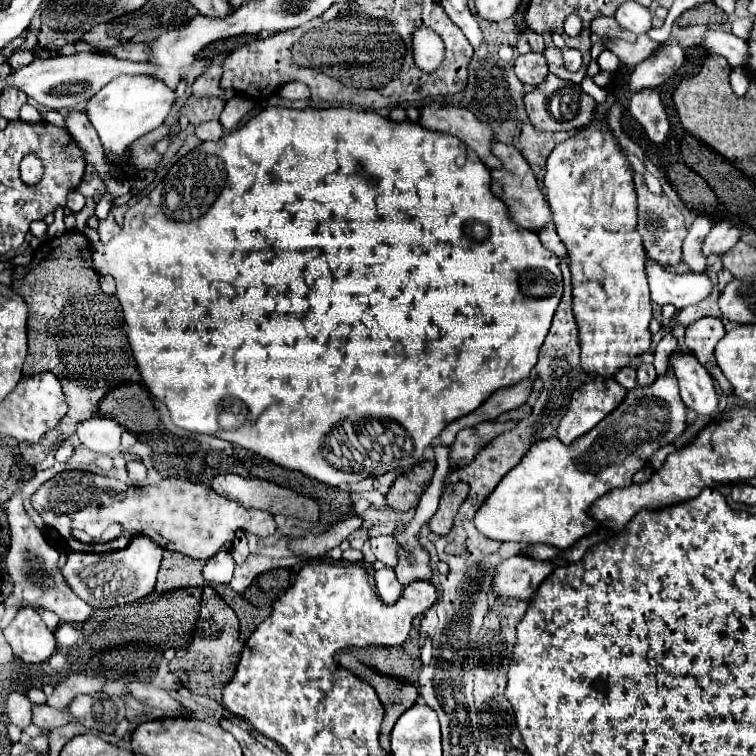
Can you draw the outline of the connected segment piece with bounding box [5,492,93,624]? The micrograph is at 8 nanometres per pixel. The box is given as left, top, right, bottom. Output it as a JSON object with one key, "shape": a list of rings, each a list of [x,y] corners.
{"shape":[[[19,492],[7,502],[7,518],[9,518],[9,530],[11,530],[11,544],[7,552],[7,572],[13,578],[13,592],[7,600],[7,604],[19,604],[19,606],[41,606],[47,610],[53,610],[63,622],[85,622],[91,614],[91,606],[85,604],[81,598],[73,594],[73,590],[63,582],[57,560],[59,552],[49,546],[41,534],[41,530],[31,522],[27,512],[23,510],[23,500]]]}

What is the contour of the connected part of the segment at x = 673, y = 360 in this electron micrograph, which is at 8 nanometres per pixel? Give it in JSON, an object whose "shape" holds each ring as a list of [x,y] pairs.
{"shape":[[[673,352],[669,356],[669,368],[679,382],[679,392],[685,406],[693,408],[697,414],[717,420],[721,416],[717,412],[717,392],[709,372],[699,364],[699,360],[693,354]]]}

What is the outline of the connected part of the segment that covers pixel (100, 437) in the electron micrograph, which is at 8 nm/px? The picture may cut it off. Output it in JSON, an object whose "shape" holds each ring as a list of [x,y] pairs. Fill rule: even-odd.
{"shape":[[[93,416],[89,420],[83,420],[77,426],[77,436],[79,440],[93,452],[99,454],[111,454],[119,448],[119,438],[121,438],[123,428],[107,418],[107,416]]]}

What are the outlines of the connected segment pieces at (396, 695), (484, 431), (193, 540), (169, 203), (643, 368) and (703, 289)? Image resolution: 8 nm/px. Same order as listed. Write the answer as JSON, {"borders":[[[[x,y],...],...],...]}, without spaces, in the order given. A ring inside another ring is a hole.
{"borders":[[[[341,652],[339,656],[339,664],[347,670],[351,670],[357,678],[365,680],[367,684],[371,684],[385,708],[385,718],[383,718],[383,724],[381,724],[381,734],[379,734],[379,740],[381,740],[381,746],[385,750],[391,750],[389,748],[389,734],[391,734],[391,728],[395,726],[395,722],[399,720],[399,716],[409,710],[417,698],[419,698],[419,690],[413,682],[405,682],[405,680],[397,680],[397,678],[391,678],[391,676],[383,676],[379,674],[377,670],[361,664],[353,654],[349,652]]],[[[507,420],[507,422],[481,422],[473,428],[461,430],[457,434],[455,444],[451,446],[451,462],[455,466],[471,462],[471,458],[477,454],[477,450],[481,450],[495,436],[503,434],[505,430],[511,430],[513,426],[515,426],[515,422]]],[[[67,470],[67,472],[59,472],[57,476],[49,478],[33,494],[31,506],[41,514],[41,518],[45,520],[47,526],[55,528],[63,536],[63,540],[75,552],[123,550],[129,544],[129,538],[133,534],[145,534],[153,542],[157,542],[161,548],[181,552],[181,554],[185,554],[189,558],[195,558],[195,560],[207,560],[213,554],[217,554],[225,544],[231,544],[233,538],[235,538],[235,530],[249,530],[249,532],[253,532],[257,536],[269,536],[271,534],[271,518],[273,518],[269,512],[263,512],[263,510],[247,510],[247,508],[239,506],[237,502],[215,494],[205,484],[193,484],[193,482],[181,480],[181,478],[165,478],[155,486],[135,488],[135,486],[123,484],[123,482],[119,482],[115,478],[107,478],[107,476],[99,476],[99,474],[93,474],[93,472],[83,472],[83,470]],[[113,522],[119,522],[125,528],[123,536],[119,536],[119,538],[115,538],[111,542],[105,542],[103,546],[87,546],[87,544],[81,544],[81,542],[73,540],[73,536],[71,536],[73,528],[81,528],[87,534],[91,534],[93,538],[97,538]]],[[[267,106],[263,108],[257,116],[253,116],[245,126],[233,130],[231,134],[223,136],[217,142],[203,142],[201,146],[197,146],[195,150],[191,150],[187,156],[183,156],[179,162],[175,162],[167,176],[147,194],[143,194],[141,200],[137,200],[125,214],[125,224],[121,228],[121,232],[109,242],[109,244],[100,243],[97,240],[95,244],[91,244],[92,260],[95,264],[95,270],[100,275],[110,274],[115,278],[117,284],[117,298],[121,302],[121,310],[123,310],[123,318],[127,324],[127,340],[133,352],[133,358],[137,362],[137,368],[141,372],[143,384],[147,386],[147,390],[151,392],[153,398],[161,400],[167,410],[171,412],[171,420],[175,426],[189,430],[189,432],[199,432],[199,434],[209,434],[215,438],[223,438],[229,440],[231,444],[239,444],[247,450],[253,450],[255,454],[283,466],[289,470],[299,470],[299,472],[315,478],[319,482],[325,482],[330,486],[339,486],[347,482],[347,476],[343,470],[333,468],[325,458],[323,458],[323,436],[335,428],[341,426],[341,420],[349,420],[349,422],[363,422],[363,450],[357,450],[357,460],[353,456],[347,454],[347,460],[353,462],[357,474],[365,474],[365,478],[371,476],[379,476],[385,474],[389,470],[399,470],[399,468],[411,468],[417,462],[421,462],[421,454],[423,450],[431,444],[433,438],[439,436],[439,432],[453,420],[473,412],[475,408],[479,408],[495,390],[499,388],[509,388],[519,384],[521,380],[525,380],[533,366],[537,364],[537,354],[539,348],[547,336],[551,318],[555,314],[555,306],[559,304],[561,292],[563,292],[563,284],[561,284],[561,270],[559,270],[559,258],[543,248],[543,244],[537,238],[537,232],[521,228],[517,224],[513,224],[507,214],[505,214],[505,206],[501,200],[497,200],[491,190],[489,190],[489,170],[483,166],[483,162],[479,162],[479,156],[467,148],[465,144],[447,134],[447,132],[437,132],[437,130],[429,130],[423,128],[415,122],[393,122],[387,120],[375,112],[357,112],[357,110],[349,110],[349,108],[325,108],[325,110],[293,110],[293,108],[285,108],[285,106]],[[365,458],[371,458],[371,464],[365,464]]],[[[641,362],[641,366],[637,368],[637,382],[639,382],[639,386],[641,386],[641,388],[651,386],[655,380],[657,380],[657,374],[655,374],[653,364],[645,364],[645,362]]],[[[647,258],[647,278],[651,288],[651,302],[657,306],[673,304],[675,308],[685,308],[697,304],[711,292],[711,280],[707,274],[673,274]]]]}

